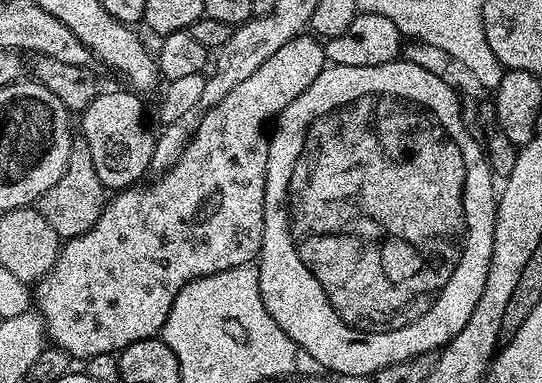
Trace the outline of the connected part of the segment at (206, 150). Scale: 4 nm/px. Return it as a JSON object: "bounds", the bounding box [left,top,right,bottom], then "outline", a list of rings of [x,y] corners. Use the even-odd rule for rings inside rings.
{"bounds":[34,35,325,359],"outline":[[[301,35],[290,39],[290,43],[286,43],[286,47],[278,47],[278,51],[274,51],[274,55],[270,55],[270,59],[266,59],[266,63],[262,63],[262,67],[258,67],[258,71],[254,71],[254,75],[250,75],[250,79],[238,83],[238,87],[234,87],[234,91],[230,91],[230,95],[226,95],[226,99],[222,99],[222,103],[218,103],[212,109],[203,110],[196,134],[188,140],[188,146],[182,151],[176,165],[170,166],[152,179],[156,181],[150,182],[151,180],[149,180],[147,183],[137,183],[128,189],[119,190],[113,196],[116,198],[113,201],[111,198],[105,204],[102,215],[98,215],[98,223],[94,223],[94,227],[90,227],[90,231],[86,235],[67,238],[61,244],[60,254],[54,267],[47,277],[35,282],[34,285],[34,309],[44,320],[47,340],[55,348],[65,349],[69,358],[87,359],[103,353],[116,353],[130,347],[130,343],[147,337],[155,337],[163,330],[166,319],[170,315],[170,307],[180,294],[182,287],[186,287],[191,281],[196,281],[200,277],[214,275],[218,271],[226,271],[257,260],[264,234],[264,200],[266,199],[270,126],[287,105],[294,103],[294,99],[298,99],[298,95],[302,95],[302,91],[306,91],[306,87],[310,87],[310,83],[314,83],[314,79],[318,79],[325,68],[324,46],[315,36]]]}

